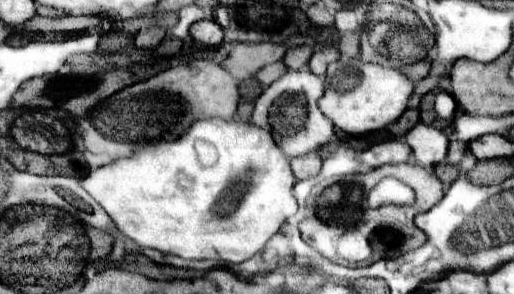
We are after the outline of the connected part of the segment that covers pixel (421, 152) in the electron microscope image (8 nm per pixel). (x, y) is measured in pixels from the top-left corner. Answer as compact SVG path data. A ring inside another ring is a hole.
M418 123L420 129L412 129L406 133L406 143L412 149L414 161L426 169L432 169L438 163L444 163L448 153L448 137L432 127Z

